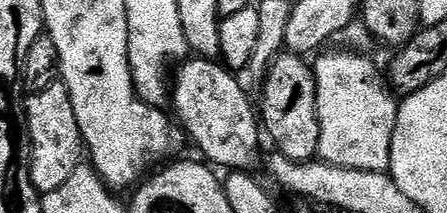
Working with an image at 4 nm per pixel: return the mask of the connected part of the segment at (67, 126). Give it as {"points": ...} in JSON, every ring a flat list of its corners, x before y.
{"points":[[55,82,44,90,27,95,24,100,26,106,26,124,30,128,30,177,34,183,34,189,40,194,60,190,68,178,80,167,81,156,84,156,84,145,80,126,76,122,76,110,72,110,72,98,68,94,66,85]]}

